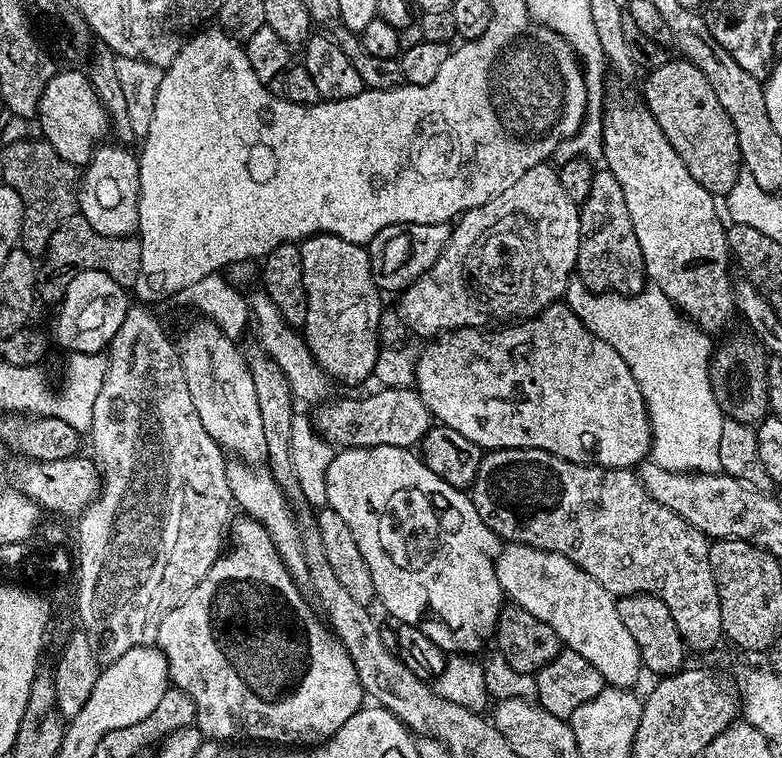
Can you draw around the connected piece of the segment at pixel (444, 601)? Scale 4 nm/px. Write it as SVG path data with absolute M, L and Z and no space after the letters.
M374 446L373 448L346 448L335 453L326 472L327 507L333 508L350 526L354 533L354 542L358 542L358 550L362 550L362 558L366 558L366 566L370 566L370 574L374 578L376 600L400 624L415 624L434 646L438 646L446 654L476 654L484 643L491 641L496 635L496 624L500 620L502 605L505 603L504 587L500 585L496 573L495 559L500 554L502 541L495 536L482 522L478 510L474 506L471 495L467 491L450 486L434 470L427 468L415 451L398 446Z

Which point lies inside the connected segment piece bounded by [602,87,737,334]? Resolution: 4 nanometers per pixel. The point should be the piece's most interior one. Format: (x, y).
(684, 244)

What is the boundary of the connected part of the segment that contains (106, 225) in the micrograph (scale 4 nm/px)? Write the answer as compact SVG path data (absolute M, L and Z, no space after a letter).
M104 142L92 151L78 180L78 212L98 234L128 238L139 229L140 161L135 151Z

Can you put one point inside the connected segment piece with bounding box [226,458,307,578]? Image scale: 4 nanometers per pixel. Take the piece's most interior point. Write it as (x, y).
(254, 490)

